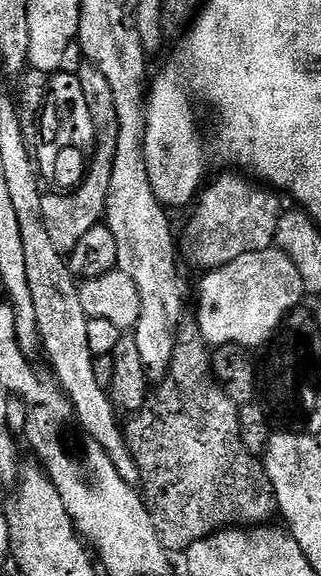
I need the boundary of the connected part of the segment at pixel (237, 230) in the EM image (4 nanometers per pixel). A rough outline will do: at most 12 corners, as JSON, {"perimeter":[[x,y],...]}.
{"perimeter":[[245,174],[201,192],[180,239],[203,272],[275,246],[284,204]]}

